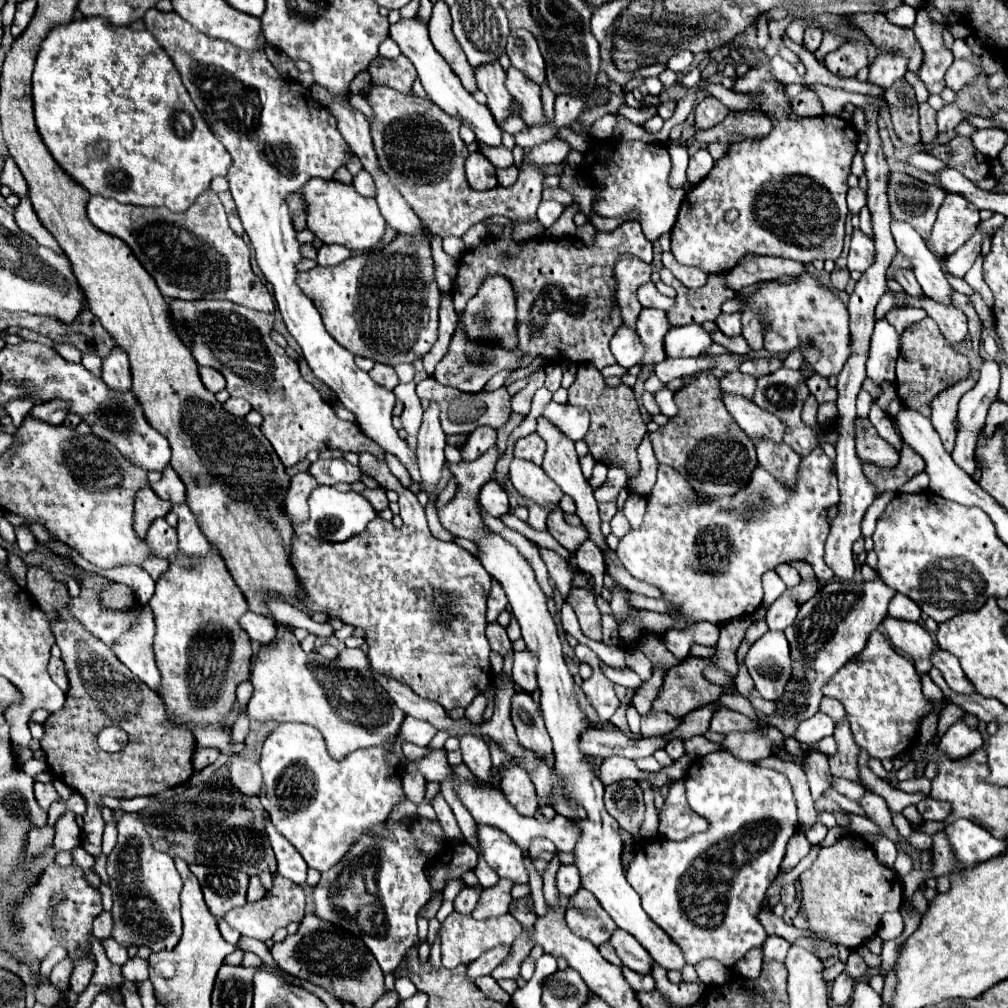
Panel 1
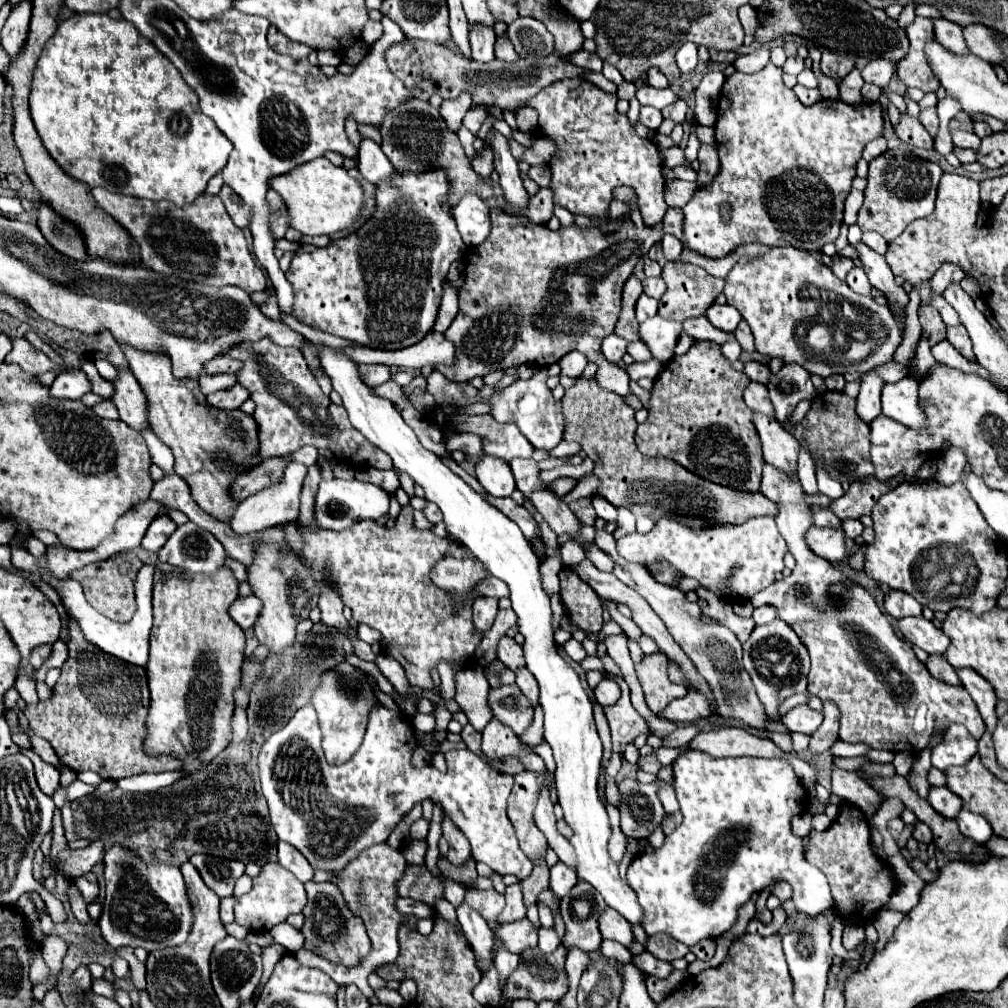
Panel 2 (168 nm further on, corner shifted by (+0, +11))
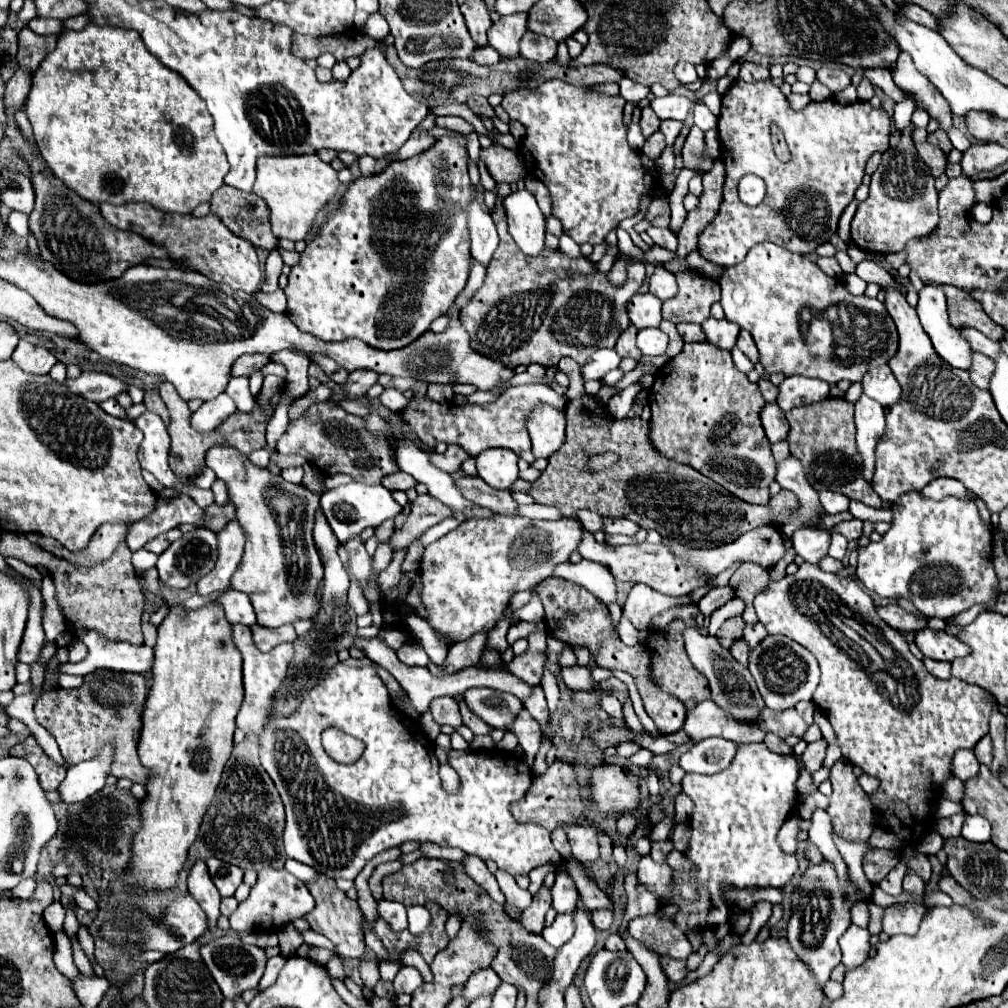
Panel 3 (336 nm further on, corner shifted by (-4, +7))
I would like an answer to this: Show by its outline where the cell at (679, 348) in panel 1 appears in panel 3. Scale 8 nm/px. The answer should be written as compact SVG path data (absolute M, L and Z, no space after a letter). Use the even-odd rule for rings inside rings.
M656 327L642 329L642 331L638 331L636 345L642 351L642 355L662 355L666 351L668 337Z

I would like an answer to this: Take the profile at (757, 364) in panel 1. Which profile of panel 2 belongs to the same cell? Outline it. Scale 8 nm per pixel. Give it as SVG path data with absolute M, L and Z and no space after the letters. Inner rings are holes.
M746 361L744 363L744 373L752 379L752 381L760 381L760 383L768 383L770 377L770 367L766 363L758 363L758 361Z

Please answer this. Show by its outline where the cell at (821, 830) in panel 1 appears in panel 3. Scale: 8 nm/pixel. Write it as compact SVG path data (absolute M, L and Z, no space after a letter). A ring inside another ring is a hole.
M792 817L792 819L788 819L784 825L782 825L782 829L778 831L778 837L776 837L776 841L778 841L778 845L780 845L780 849L784 851L784 853L794 853L796 851L796 835L798 835L798 821L800 821L800 817Z

